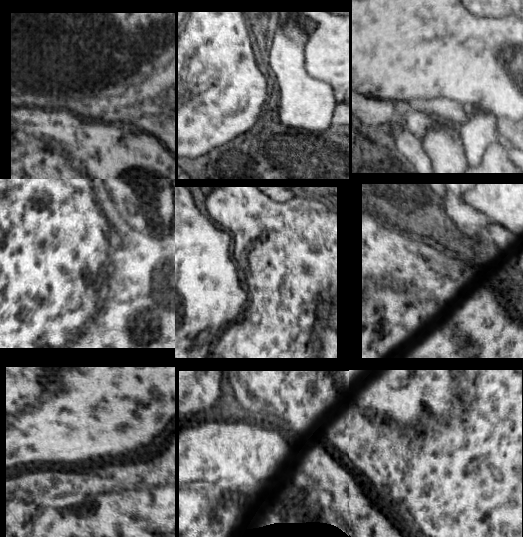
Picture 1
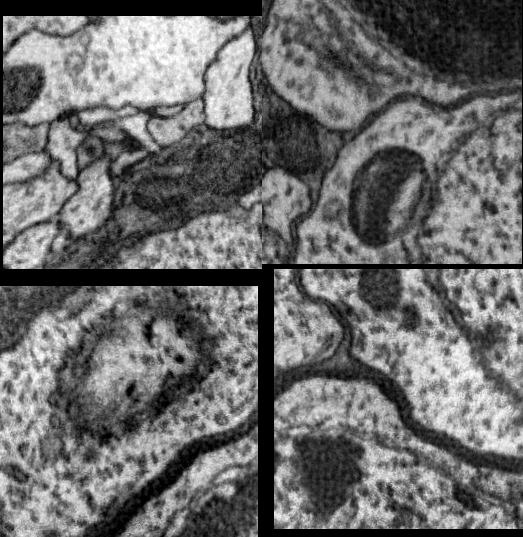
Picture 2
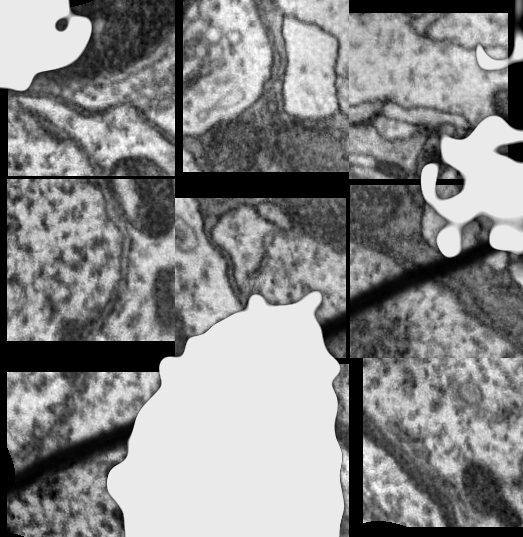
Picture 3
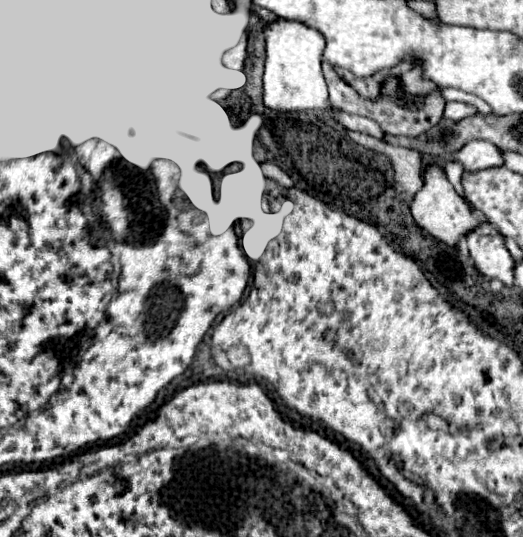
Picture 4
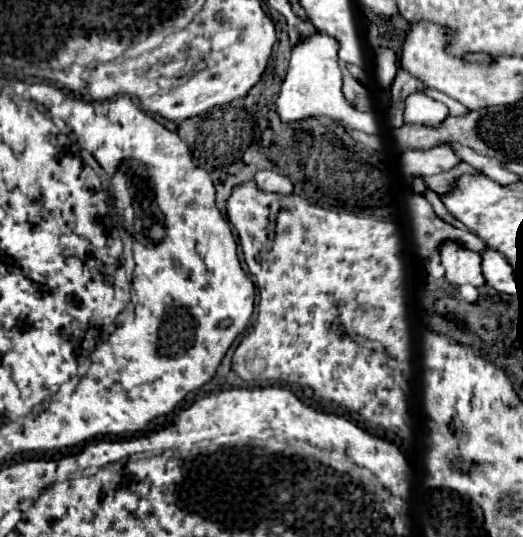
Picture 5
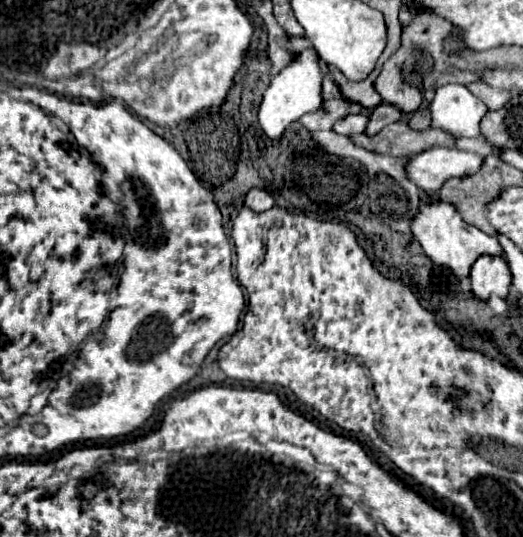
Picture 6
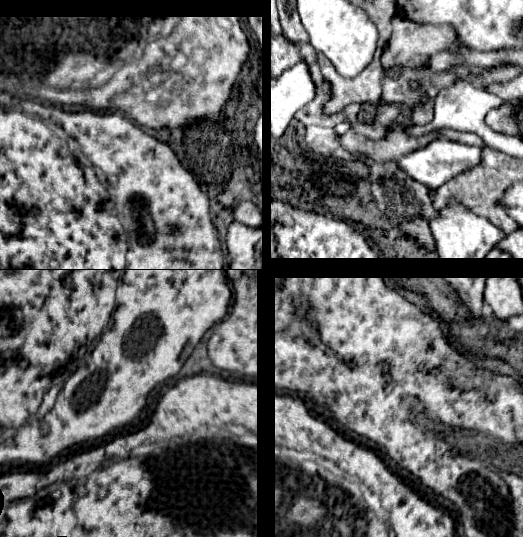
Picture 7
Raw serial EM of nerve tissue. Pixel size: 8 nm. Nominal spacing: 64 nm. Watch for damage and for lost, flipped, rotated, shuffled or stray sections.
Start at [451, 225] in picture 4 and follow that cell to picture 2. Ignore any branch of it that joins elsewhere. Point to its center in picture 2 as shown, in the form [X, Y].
[86, 212]

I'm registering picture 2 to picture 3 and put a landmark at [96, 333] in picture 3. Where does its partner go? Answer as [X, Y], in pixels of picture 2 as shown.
[457, 331]

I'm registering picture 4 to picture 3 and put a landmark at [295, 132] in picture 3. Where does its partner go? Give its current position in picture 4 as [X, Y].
[282, 118]

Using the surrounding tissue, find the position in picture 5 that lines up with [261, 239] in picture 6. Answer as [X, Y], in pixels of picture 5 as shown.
[268, 229]

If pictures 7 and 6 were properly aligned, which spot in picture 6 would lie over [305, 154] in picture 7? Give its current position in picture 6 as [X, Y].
[299, 161]

